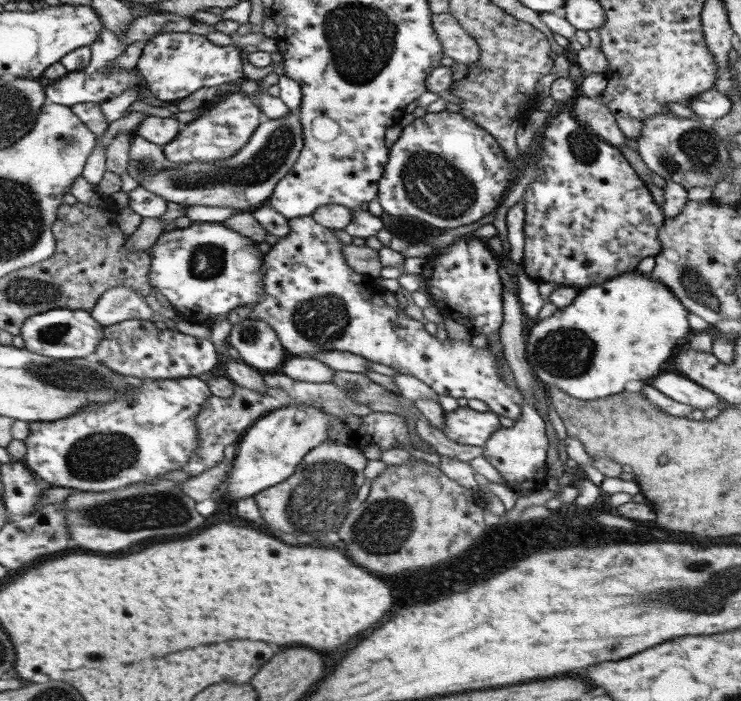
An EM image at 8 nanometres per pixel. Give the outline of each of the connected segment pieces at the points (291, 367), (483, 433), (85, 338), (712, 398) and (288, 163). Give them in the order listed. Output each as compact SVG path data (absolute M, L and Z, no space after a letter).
M287 356L279 368L279 372L287 376L287 378L291 378L293 381L313 384L329 383L334 371L335 370L329 368L325 363L319 362L312 356Z
M457 407L452 412L442 412L446 429L443 434L457 444L483 446L500 428L497 415L492 412L476 412L469 407Z
M53 308L25 319L21 323L19 335L29 352L59 360L80 359L92 357L92 352L101 340L102 328L87 311Z
M666 372L656 376L657 378L651 384L671 400L702 411L709 406L724 407L723 401L717 398L716 394L695 384L695 382L691 382L680 373Z
M297 109L257 125L248 141L233 156L215 162L188 162L166 166L142 176L138 186L160 196L166 202L187 206L256 208L265 204L274 186L290 170L302 147L302 128Z

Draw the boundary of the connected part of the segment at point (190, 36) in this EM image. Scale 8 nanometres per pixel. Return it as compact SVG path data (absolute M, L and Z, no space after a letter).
M164 32L153 35L143 45L136 62L141 80L155 98L175 103L191 92L207 86L220 86L242 76L240 50L233 45L216 46L205 35L188 32Z

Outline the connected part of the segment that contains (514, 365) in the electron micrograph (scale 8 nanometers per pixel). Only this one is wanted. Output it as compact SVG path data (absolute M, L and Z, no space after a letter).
M502 285L502 323L498 333L502 344L504 359L507 361L508 367L513 373L515 387L521 392L526 392L528 401L536 410L537 400L535 394L535 384L530 366L525 358L524 345L524 316L521 314L520 302L517 296Z

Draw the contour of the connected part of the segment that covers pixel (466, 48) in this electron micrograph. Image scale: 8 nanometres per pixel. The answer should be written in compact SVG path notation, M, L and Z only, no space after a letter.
M447 12L431 13L431 28L436 34L443 55L449 56L454 62L472 63L479 58L479 47Z

